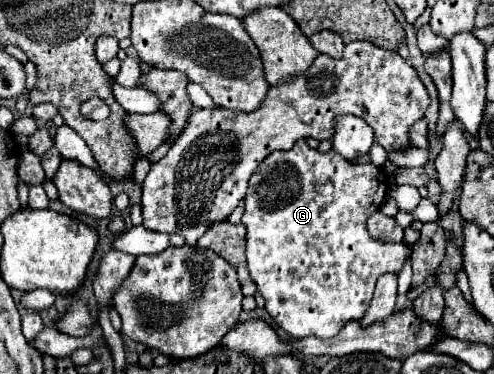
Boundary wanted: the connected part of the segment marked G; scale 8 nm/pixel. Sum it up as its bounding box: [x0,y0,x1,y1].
[241,139,411,339]

